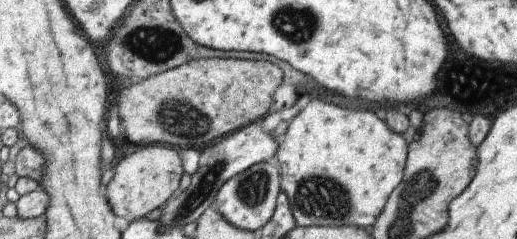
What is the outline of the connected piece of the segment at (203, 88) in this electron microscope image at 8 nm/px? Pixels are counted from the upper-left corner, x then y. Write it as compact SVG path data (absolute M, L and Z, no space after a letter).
M200 58L187 61L180 67L170 69L170 71L164 71L164 73L158 73L158 75L150 75L150 77L142 78L140 83L133 81L133 85L130 87L124 87L118 97L116 97L116 112L120 123L122 123L122 135L121 140L133 143L136 146L147 146L152 144L162 145L178 145L183 148L202 149L204 145L212 145L217 142L222 136L226 136L233 131L242 129L254 121L262 120L270 112L270 103L272 103L272 94L280 85L280 67L276 64L272 65L271 61L266 60L246 60L238 58Z

